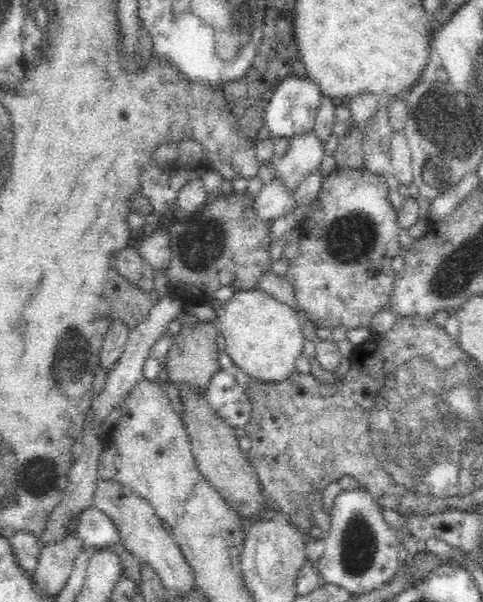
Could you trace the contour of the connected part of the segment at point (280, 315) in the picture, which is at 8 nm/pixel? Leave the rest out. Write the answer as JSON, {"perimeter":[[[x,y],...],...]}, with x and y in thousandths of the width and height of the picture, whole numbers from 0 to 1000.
{"perimeter":[[[526,482],[489,485],[472,502],[439,502],[451,522],[451,555],[468,561],[468,588],[480,605],[534,635],[592,635],[613,618],[613,598],[629,585],[629,551],[617,522],[571,495]]]}

